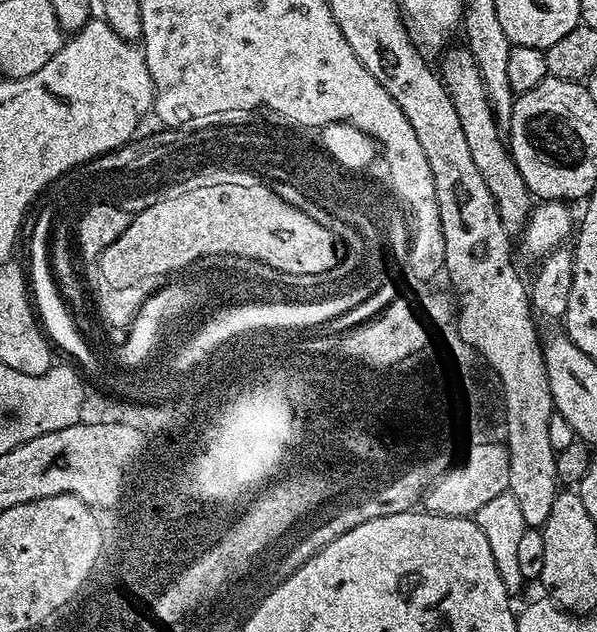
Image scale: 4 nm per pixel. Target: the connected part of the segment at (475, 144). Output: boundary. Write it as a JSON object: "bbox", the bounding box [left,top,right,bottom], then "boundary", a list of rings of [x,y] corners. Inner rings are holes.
{"bbox":[440,46,532,230],"boundary":[[[465,46],[454,47],[447,47],[441,57],[441,59],[443,58],[442,68],[440,67],[442,85],[445,86],[446,93],[450,95],[452,106],[456,106],[456,118],[460,118],[460,130],[464,130],[468,150],[472,150],[472,162],[476,162],[476,170],[480,170],[480,174],[496,202],[496,210],[500,214],[502,225],[507,230],[521,229],[525,225],[526,217],[532,211],[531,190],[524,182],[503,137],[502,140],[498,137],[500,128],[494,119],[494,112],[490,109],[488,96],[472,54]]]}

